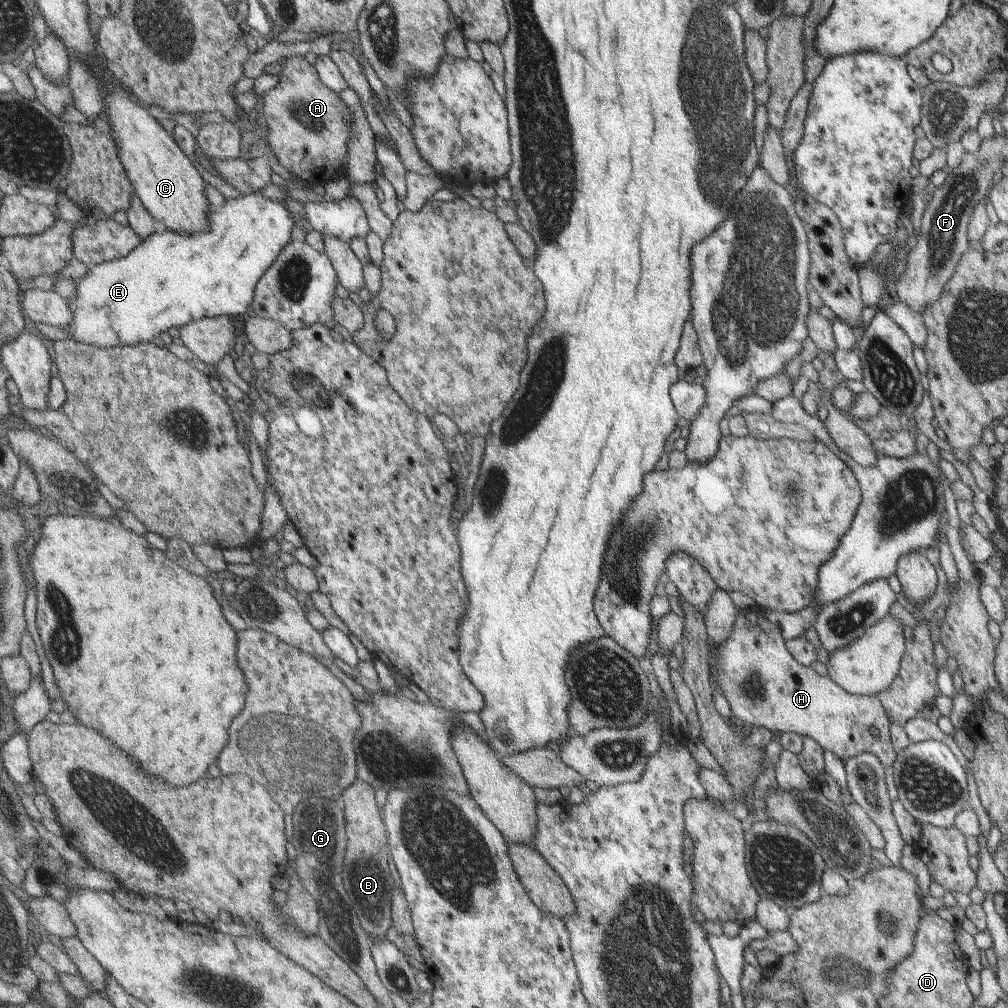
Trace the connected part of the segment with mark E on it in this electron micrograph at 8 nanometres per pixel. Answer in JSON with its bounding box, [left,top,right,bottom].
[63,193,297,349]

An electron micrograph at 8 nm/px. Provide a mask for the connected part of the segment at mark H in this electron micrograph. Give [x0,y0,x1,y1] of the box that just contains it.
[708,608,897,768]

